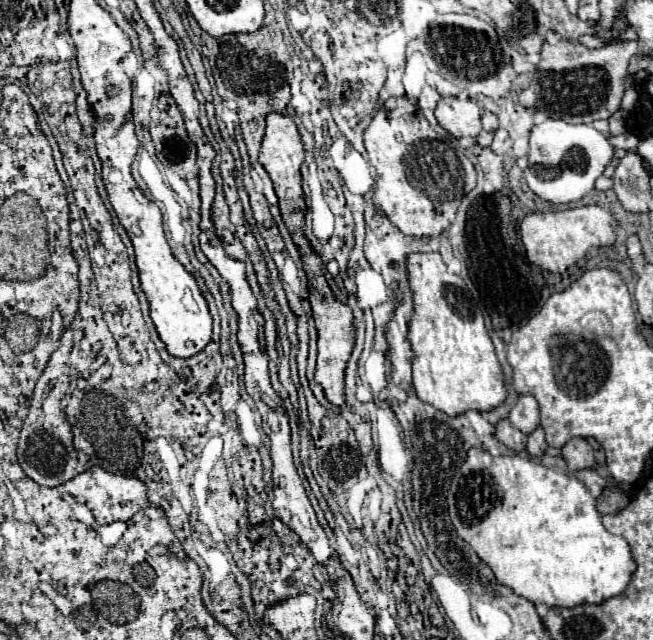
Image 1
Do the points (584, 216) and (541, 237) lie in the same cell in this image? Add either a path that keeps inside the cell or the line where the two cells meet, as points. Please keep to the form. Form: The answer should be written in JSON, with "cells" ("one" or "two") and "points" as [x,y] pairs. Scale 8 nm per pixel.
{"cells":"one","points":[[564,230]]}

